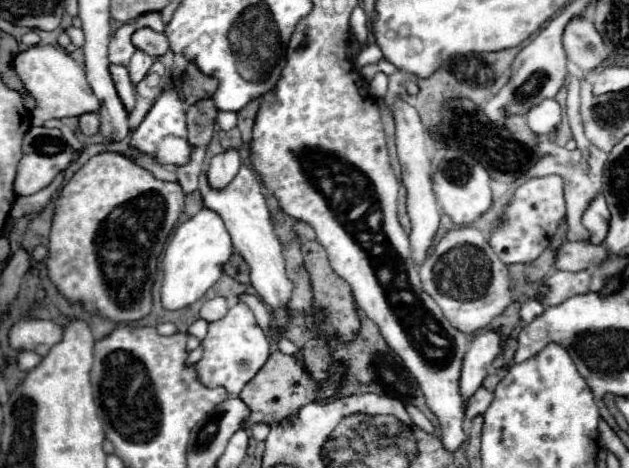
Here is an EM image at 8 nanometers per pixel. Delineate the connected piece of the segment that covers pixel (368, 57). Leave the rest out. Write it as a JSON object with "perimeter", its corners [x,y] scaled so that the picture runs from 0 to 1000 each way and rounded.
{"perimeter":[[[585,85],[585,98],[572,107],[572,115],[569,115],[569,124],[566,124],[566,132],[563,132],[563,137],[566,137],[566,145],[572,150],[576,141],[582,141],[582,137],[595,137],[595,132],[601,132],[604,124],[607,124],[604,103],[598,98],[598,90]]]}

